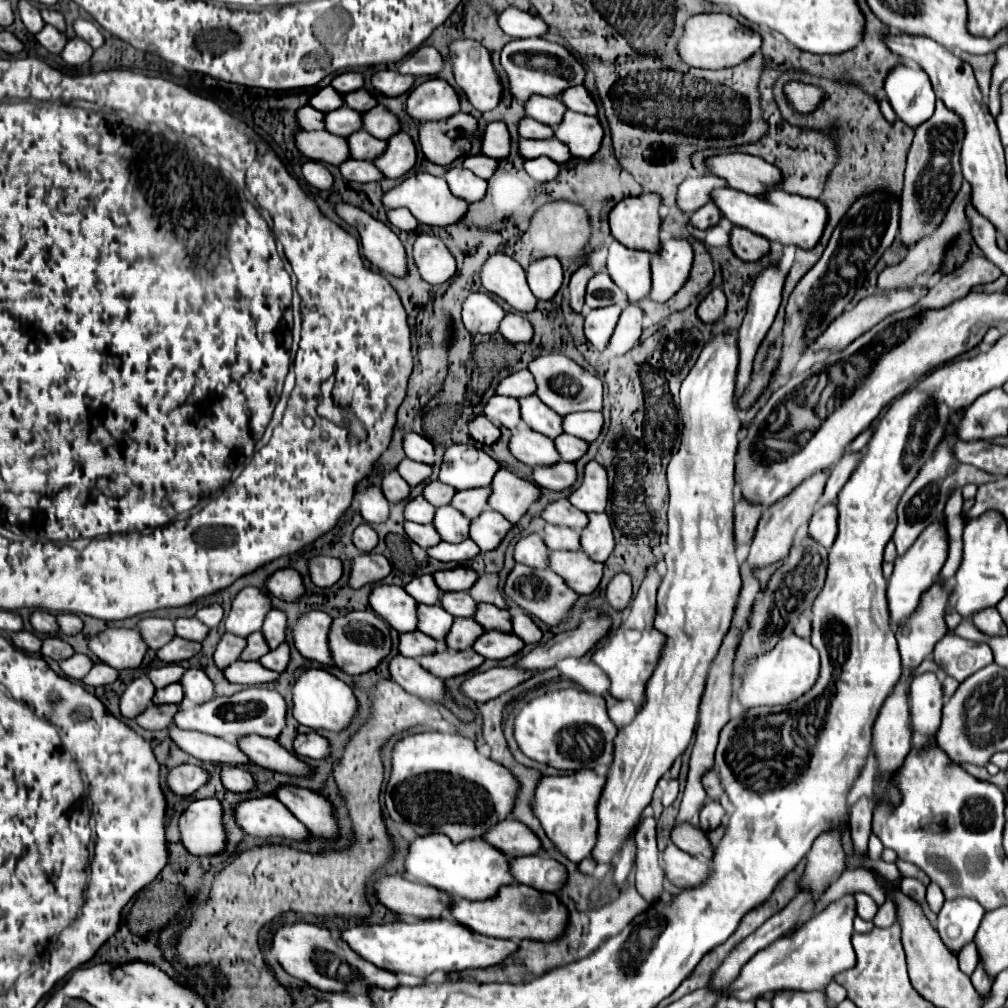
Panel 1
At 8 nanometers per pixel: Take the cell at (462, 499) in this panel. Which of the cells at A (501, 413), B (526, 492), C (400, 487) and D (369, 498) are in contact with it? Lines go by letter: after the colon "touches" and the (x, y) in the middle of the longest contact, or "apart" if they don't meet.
A: apart
B: touches (488, 496)
C: apart
D: apart

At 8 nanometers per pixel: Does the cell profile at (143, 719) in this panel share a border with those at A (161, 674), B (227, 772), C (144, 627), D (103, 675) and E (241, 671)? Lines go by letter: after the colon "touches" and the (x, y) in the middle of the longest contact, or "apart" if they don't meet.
A: apart
B: apart
C: apart
D: apart
E: apart

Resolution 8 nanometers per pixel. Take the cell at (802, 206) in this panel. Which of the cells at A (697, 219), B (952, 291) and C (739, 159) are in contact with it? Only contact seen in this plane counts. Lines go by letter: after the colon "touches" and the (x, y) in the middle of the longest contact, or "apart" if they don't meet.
A: touches (716, 209)
B: apart
C: touches (749, 192)

